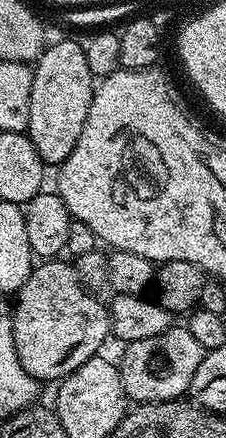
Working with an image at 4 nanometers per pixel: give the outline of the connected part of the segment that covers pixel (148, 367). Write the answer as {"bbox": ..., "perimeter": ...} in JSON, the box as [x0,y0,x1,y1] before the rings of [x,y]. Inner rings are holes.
{"bbox":[118,325,204,404],"perimeter":[[[182,325],[171,326],[170,330],[156,337],[144,337],[144,341],[127,343],[124,350],[118,371],[122,375],[127,400],[135,404],[181,400],[189,392],[192,377],[196,377],[196,369],[200,369],[204,354],[192,333],[188,333]]]}

